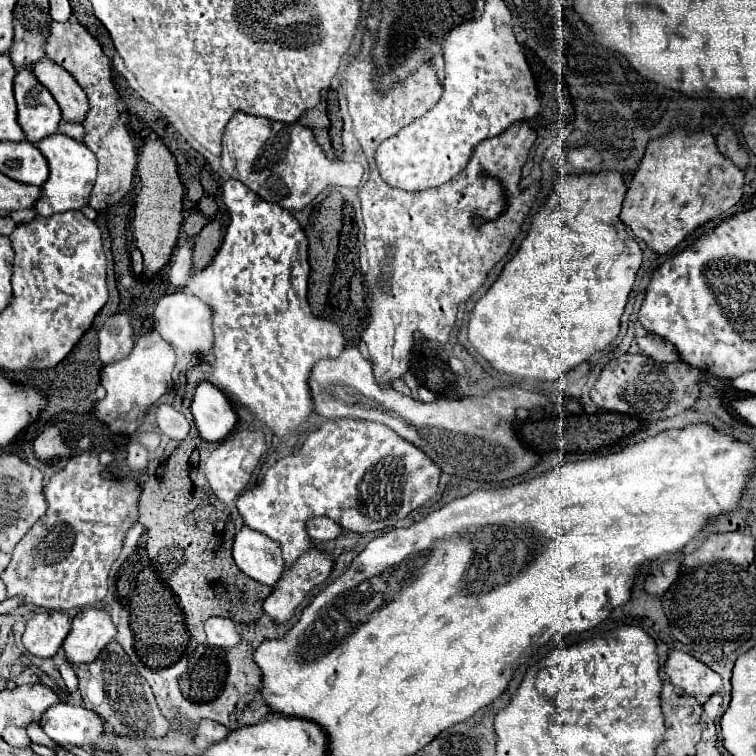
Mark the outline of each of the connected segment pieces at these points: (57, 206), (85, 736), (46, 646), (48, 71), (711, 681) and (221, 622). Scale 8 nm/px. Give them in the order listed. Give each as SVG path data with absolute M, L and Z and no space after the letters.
M53 133L37 143L37 149L45 155L49 163L49 179L43 185L43 195L35 205L37 215L51 217L55 213L65 213L71 209L83 209L89 205L89 193L97 175L97 157L83 143L67 137L65 133Z
M59 703L47 709L41 719L41 727L53 741L77 747L93 747L107 733L107 723L101 715L71 703Z
M43 611L27 621L23 645L37 657L53 657L69 635L69 615L61 611Z
M47 57L37 61L31 67L31 71L51 91L51 95L59 103L61 113L63 113L63 121L83 123L85 113L89 111L87 109L89 103L87 103L87 95L81 89L81 85L61 65L53 63Z
M675 649L669 651L665 673L673 685L681 687L687 695L693 695L693 699L697 699L701 705L723 687L721 677L705 663L697 661L689 653Z
M211 617L205 623L207 643L213 647L233 647L241 641L241 635L235 631L235 623L225 617Z

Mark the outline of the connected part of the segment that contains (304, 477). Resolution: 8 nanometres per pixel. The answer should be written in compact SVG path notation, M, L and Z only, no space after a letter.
M333 419L309 433L297 455L287 455L269 467L263 475L263 481L237 499L237 509L247 527L265 533L269 539L281 545L285 571L289 571L289 567L293 567L293 563L305 551L315 547L309 539L309 533L305 533L305 523L309 519L325 515L341 527L357 533L393 529L399 519L407 517L417 507L423 507L437 493L439 475L441 469L421 449L401 439L389 427L359 419Z

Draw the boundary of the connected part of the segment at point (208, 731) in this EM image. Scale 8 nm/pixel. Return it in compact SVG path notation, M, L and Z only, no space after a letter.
M201 721L201 725L197 727L197 735L195 735L195 745L201 753L205 753L211 743L219 743L219 739L225 739L231 733L231 729L227 729L225 725L217 723L217 721Z

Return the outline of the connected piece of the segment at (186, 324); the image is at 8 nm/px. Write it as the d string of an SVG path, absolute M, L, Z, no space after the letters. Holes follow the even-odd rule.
M183 291L165 295L155 307L155 323L155 329L161 333L161 337L179 351L203 355L213 349L213 309L207 303L201 303L195 295L187 295ZM193 323L199 323L199 331L193 329ZM205 331L211 335L205 335Z

